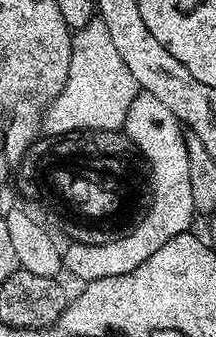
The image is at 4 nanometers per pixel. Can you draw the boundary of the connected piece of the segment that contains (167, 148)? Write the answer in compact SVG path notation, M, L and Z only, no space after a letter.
M140 91L138 96L133 98L133 106L129 106L129 114L125 118L122 131L126 132L128 141L132 145L139 147L141 155L147 159L147 164L151 167L151 184L149 180L149 191L151 194L151 205L149 210L144 212L139 218L132 232L126 236L116 236L113 242L105 242L101 246L85 246L84 244L68 243L62 249L64 269L79 279L79 282L90 282L101 278L117 278L117 274L129 274L145 262L145 258L153 258L165 242L177 238L182 232L191 232L191 223L197 219L197 213L193 206L193 190L189 186L189 154L187 153L187 141L184 129L181 127L178 118L159 102L153 94Z

